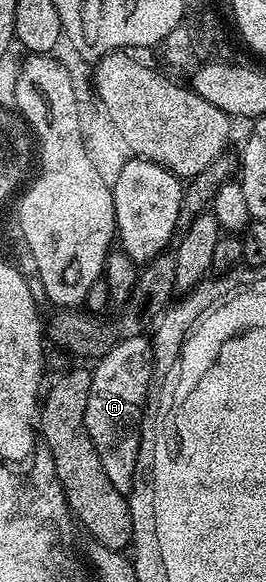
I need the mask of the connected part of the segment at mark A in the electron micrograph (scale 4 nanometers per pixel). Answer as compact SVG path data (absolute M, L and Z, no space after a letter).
M145 334L120 341L93 364L84 425L100 457L100 465L104 465L104 473L108 473L108 481L123 493L129 493L134 487L142 440L142 412L151 385L152 343Z

